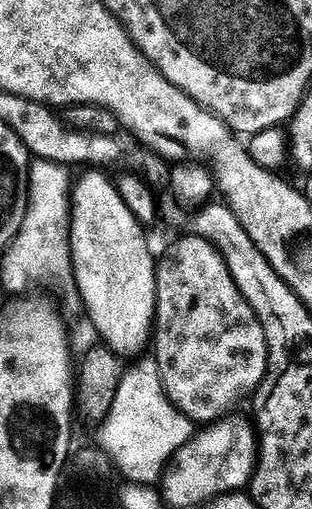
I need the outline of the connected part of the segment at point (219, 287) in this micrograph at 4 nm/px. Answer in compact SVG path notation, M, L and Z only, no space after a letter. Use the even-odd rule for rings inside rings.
M195 233L184 235L168 251L168 256L164 260L159 260L156 269L156 314L154 316L154 339L156 335L156 352L154 358L158 365L160 380L164 386L164 392L168 395L168 400L178 408L193 424L207 425L214 423L218 419L223 419L237 410L236 406L247 397L251 391L256 391L260 387L260 382L268 375L268 351L270 352L270 340L265 324L258 314L257 308L249 303L247 298L241 293L240 286L236 284L236 278L228 267L228 263L220 255L220 251L211 243Z

